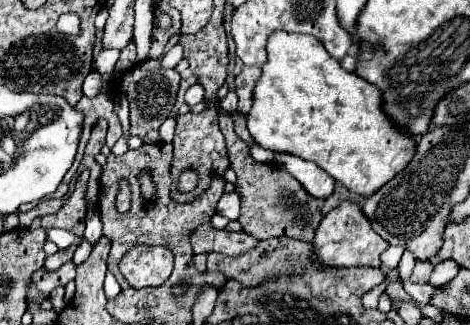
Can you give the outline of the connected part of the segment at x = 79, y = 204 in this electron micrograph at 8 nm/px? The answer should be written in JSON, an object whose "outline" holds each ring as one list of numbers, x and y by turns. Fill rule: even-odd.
{"outline":[[82,170,78,176,76,188,66,200,66,204,56,212,42,216,42,228,64,228,76,236,84,232,84,218,86,218,86,190,88,190,88,170]]}

